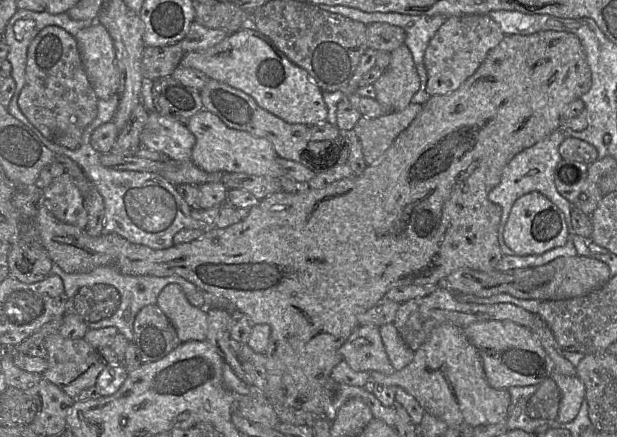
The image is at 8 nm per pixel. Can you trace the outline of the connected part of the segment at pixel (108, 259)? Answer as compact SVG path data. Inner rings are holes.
M538 31L529 35L506 34L492 48L485 59L466 81L457 89L443 94L433 95L422 105L410 125L404 129L382 154L376 163L367 165L360 175L335 181L321 189L304 189L295 193L283 191L269 195L249 209L248 215L238 223L226 228L213 228L192 242L174 245L164 250L154 250L140 244L133 244L121 236L110 233L92 237L85 229L59 221L41 203L38 207L36 222L39 228L42 245L51 260L66 273L88 273L100 266L108 266L124 275L151 275L157 277L181 276L193 283L201 292L223 297L231 302L235 311L246 315L254 325L268 324L271 335L266 352L264 368L267 374L266 398L272 403L304 410L316 417L324 416L323 387L330 377L332 369L342 361L340 347L351 333L359 326L359 317L382 300L386 293L398 286L426 285L440 286L446 277L460 268L489 272L496 270L502 258L498 243L498 229L502 209L488 198L489 192L500 182L506 164L519 152L531 147L561 128L563 111L567 105L580 98L591 87L592 76L586 53L579 38L567 31Z

